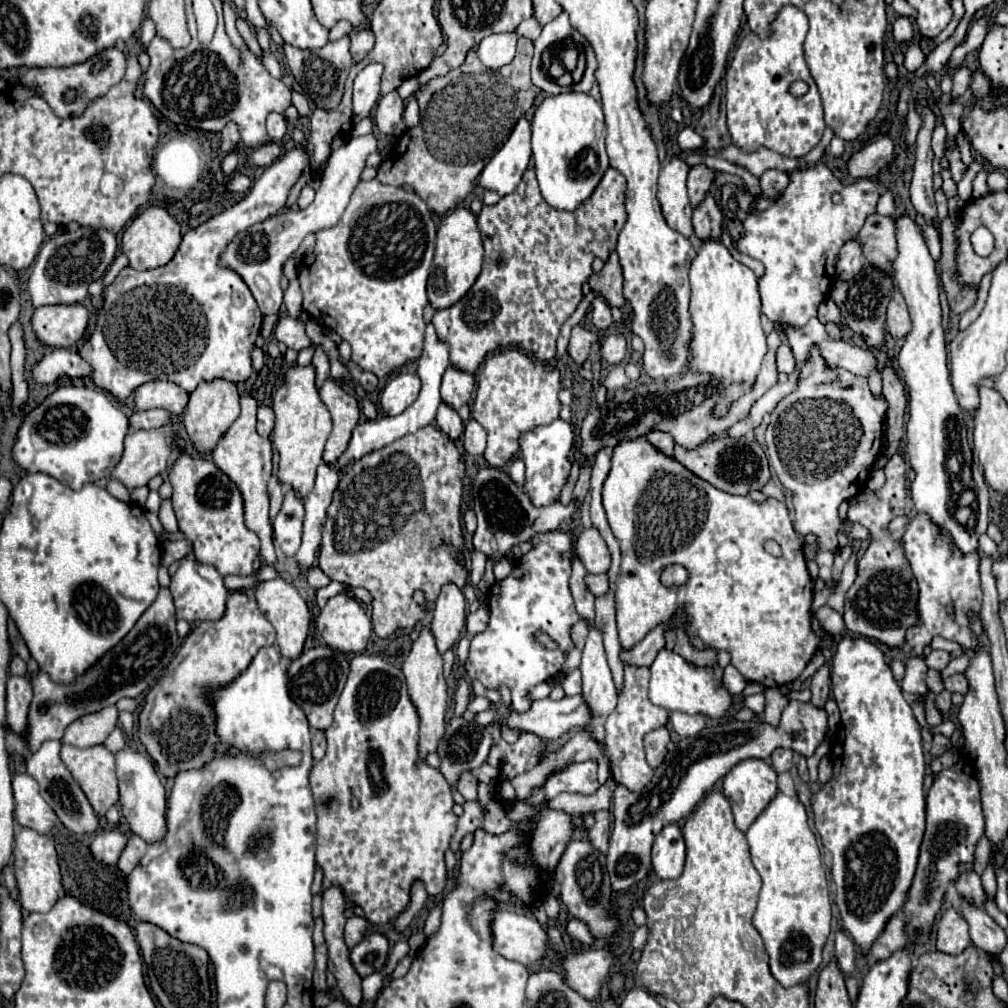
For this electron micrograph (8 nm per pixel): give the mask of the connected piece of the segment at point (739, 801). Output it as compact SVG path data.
M743 760L723 778L723 794L727 796L727 800L733 806L735 826L741 832L745 832L755 822L755 818L769 806L771 798L775 798L775 794L777 794L777 772L765 760Z

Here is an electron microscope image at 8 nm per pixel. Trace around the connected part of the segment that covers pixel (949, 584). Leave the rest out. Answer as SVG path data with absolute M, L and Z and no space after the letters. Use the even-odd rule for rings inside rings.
M917 514L915 518L909 520L905 534L903 534L903 552L905 558L911 564L913 576L919 584L919 598L917 598L917 624L907 628L905 634L905 646L907 654L925 658L929 644L933 636L943 636L947 640L959 642L963 648L973 650L979 646L979 640L971 632L971 614L979 614L981 604L983 604L983 594L981 594L981 582L979 582L979 554L963 554L949 530L937 526L929 514ZM947 604L955 604L955 618L947 616Z

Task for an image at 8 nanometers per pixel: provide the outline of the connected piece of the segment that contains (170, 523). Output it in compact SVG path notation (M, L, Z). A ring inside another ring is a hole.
M163 500L161 512L159 512L159 520L161 520L161 524L163 524L165 530L177 532L177 519L174 510L171 510L171 502L169 500Z

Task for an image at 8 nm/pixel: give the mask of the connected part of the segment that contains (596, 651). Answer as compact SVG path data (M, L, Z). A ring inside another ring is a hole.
M601 628L589 630L579 668L583 672L583 696L593 712L593 718L587 728L591 728L593 736L599 742L603 742L603 722L617 704L617 692L613 686L607 658L605 658Z

